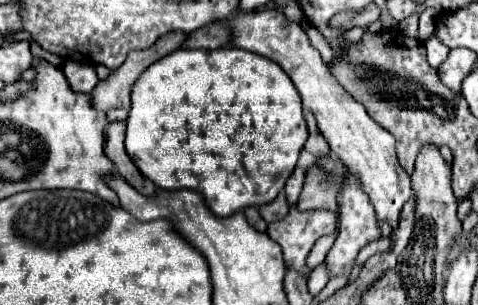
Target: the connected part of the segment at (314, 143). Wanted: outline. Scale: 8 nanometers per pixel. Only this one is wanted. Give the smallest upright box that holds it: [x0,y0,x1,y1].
[305,110,329,156]

